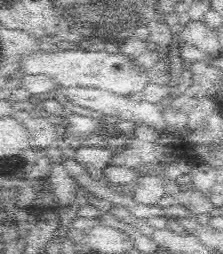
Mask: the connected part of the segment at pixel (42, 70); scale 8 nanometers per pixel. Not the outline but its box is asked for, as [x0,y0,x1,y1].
[22,47,150,95]

